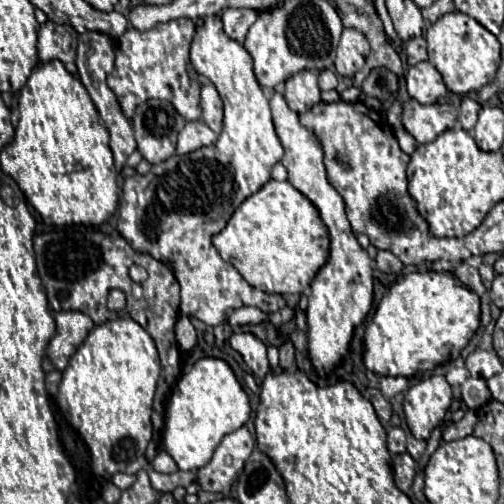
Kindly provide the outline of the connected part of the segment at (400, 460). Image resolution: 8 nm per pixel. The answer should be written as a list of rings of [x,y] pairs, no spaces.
[[[408,452],[394,456],[394,482],[396,482],[398,490],[410,492],[412,480],[416,476],[414,468],[416,468],[416,462],[412,460],[412,456]]]

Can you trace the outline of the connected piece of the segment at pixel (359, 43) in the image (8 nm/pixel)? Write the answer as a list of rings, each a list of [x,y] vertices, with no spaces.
[[[344,28],[340,44],[338,44],[336,70],[342,76],[352,78],[364,66],[368,52],[370,52],[370,44],[368,44],[366,36],[362,32],[358,32],[356,28]]]

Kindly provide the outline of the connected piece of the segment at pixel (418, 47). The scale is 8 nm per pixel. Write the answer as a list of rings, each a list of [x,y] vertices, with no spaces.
[[[410,38],[406,42],[404,52],[406,52],[408,66],[414,66],[414,64],[426,60],[426,40],[424,38]]]

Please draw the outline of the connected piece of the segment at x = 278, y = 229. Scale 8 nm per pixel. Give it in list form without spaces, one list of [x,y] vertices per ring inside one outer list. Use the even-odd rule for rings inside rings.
[[[268,180],[234,210],[226,228],[214,234],[212,244],[250,286],[270,294],[302,294],[320,266],[324,266],[330,240],[316,208],[306,196],[290,182]]]

